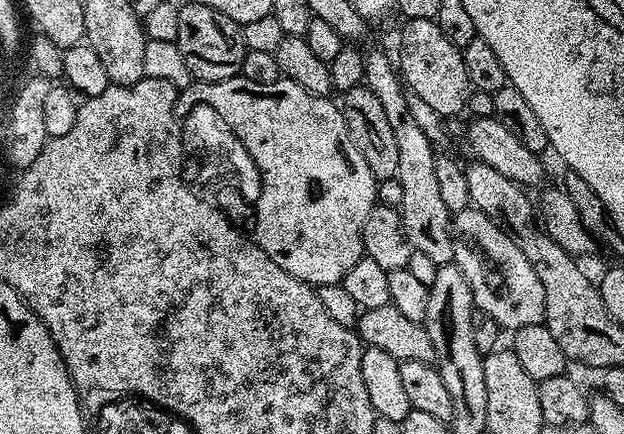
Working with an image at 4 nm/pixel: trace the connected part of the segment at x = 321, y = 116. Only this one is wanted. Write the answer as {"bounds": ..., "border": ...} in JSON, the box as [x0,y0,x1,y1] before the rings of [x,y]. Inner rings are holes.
{"bounds":[174,74,378,286],"border":[[[239,74],[227,80],[200,80],[190,83],[186,88],[179,91],[178,101],[174,107],[175,112],[183,114],[190,107],[196,106],[197,103],[208,103],[213,110],[220,114],[221,118],[224,118],[227,126],[235,132],[236,138],[243,143],[244,148],[248,150],[248,154],[252,156],[252,161],[262,174],[262,193],[258,200],[252,204],[252,210],[254,210],[252,239],[254,243],[260,246],[260,250],[264,250],[264,254],[268,254],[268,258],[272,258],[272,262],[276,262],[276,266],[280,266],[280,270],[292,274],[292,278],[302,280],[311,286],[341,284],[344,274],[348,274],[348,270],[352,270],[352,266],[356,266],[358,259],[364,255],[362,251],[364,221],[368,219],[368,214],[374,209],[378,199],[378,181],[374,179],[372,170],[368,170],[368,162],[364,162],[364,154],[360,154],[360,150],[356,150],[356,146],[348,134],[348,126],[344,122],[341,107],[335,101],[333,104],[332,101],[333,99],[330,96],[317,96],[308,90],[304,90],[304,86],[296,86],[296,82],[285,78],[278,79],[270,85],[262,85]]]}

